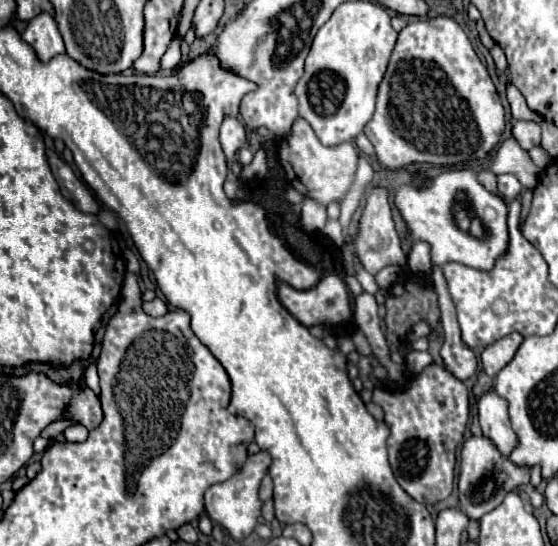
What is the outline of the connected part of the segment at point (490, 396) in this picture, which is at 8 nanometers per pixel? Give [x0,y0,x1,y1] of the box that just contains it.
[477,389,517,457]

